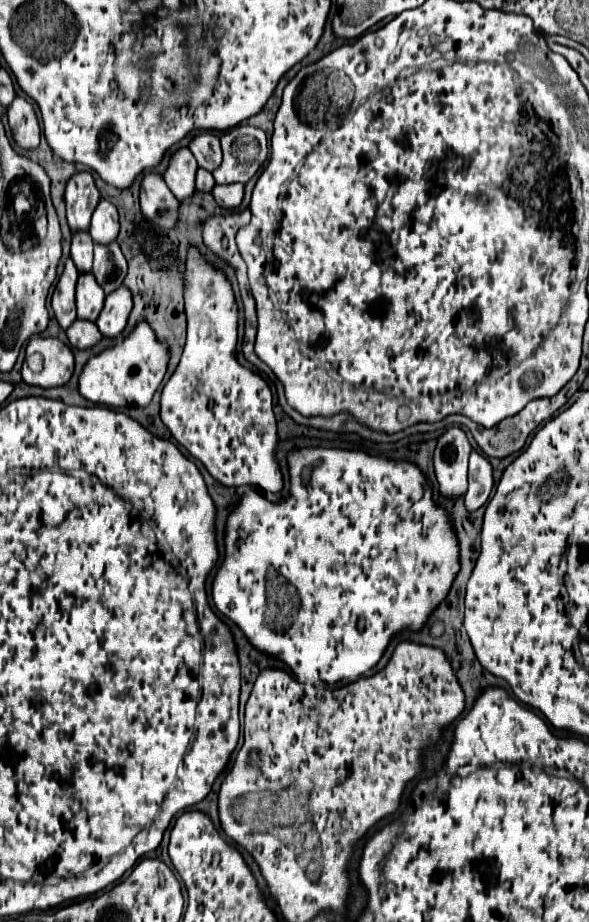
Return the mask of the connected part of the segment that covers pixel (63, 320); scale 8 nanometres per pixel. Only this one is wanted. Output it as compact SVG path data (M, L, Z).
M68 260L64 266L64 272L56 284L56 290L52 294L52 310L54 310L54 316L56 316L58 324L62 326L62 330L68 330L72 326L72 322L76 320L74 288L76 288L78 276L80 274L78 274L74 262Z

